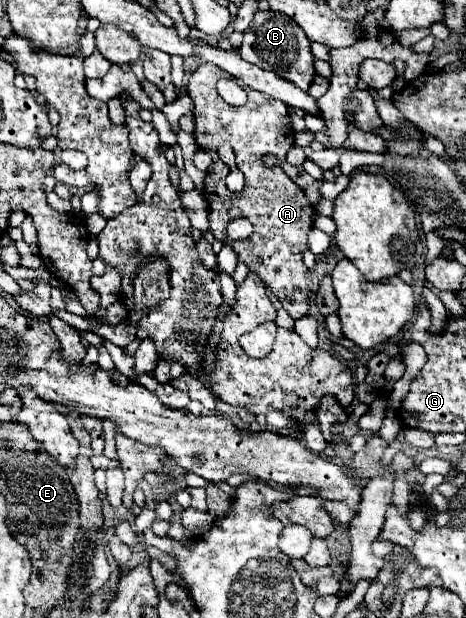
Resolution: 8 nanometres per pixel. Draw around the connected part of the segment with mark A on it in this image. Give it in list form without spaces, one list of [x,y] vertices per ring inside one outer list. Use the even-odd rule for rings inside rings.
[[[202,63],[188,81],[188,95],[194,101],[194,137],[198,145],[212,155],[212,165],[204,181],[204,197],[210,209],[210,233],[214,235],[214,239],[226,241],[226,225],[240,217],[248,219],[254,227],[252,235],[248,239],[232,241],[230,247],[236,251],[238,261],[246,263],[248,269],[254,271],[272,289],[288,315],[292,319],[300,319],[308,313],[312,295],[312,281],[302,261],[302,251],[308,249],[308,233],[314,225],[316,209],[304,195],[304,189],[300,189],[282,171],[282,167],[268,169],[262,163],[262,155],[266,151],[276,151],[279,161],[284,161],[294,143],[288,107],[242,82],[239,85],[247,93],[247,103],[242,107],[232,107],[224,103],[222,97],[216,93],[216,83],[220,77],[226,77],[226,71],[210,63]],[[220,143],[230,143],[236,149],[236,167],[246,177],[246,187],[242,193],[226,191],[224,177],[230,169],[216,155],[216,147]]]

